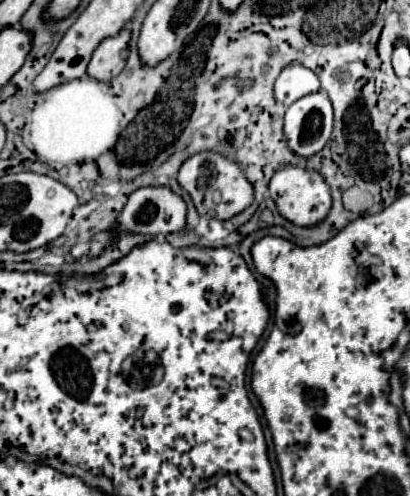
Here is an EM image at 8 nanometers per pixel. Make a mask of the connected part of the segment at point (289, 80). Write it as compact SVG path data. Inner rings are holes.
M296 61L286 65L274 83L274 95L286 107L290 103L294 103L296 99L300 99L308 93L314 93L318 89L320 89L320 81L318 81L316 73Z

